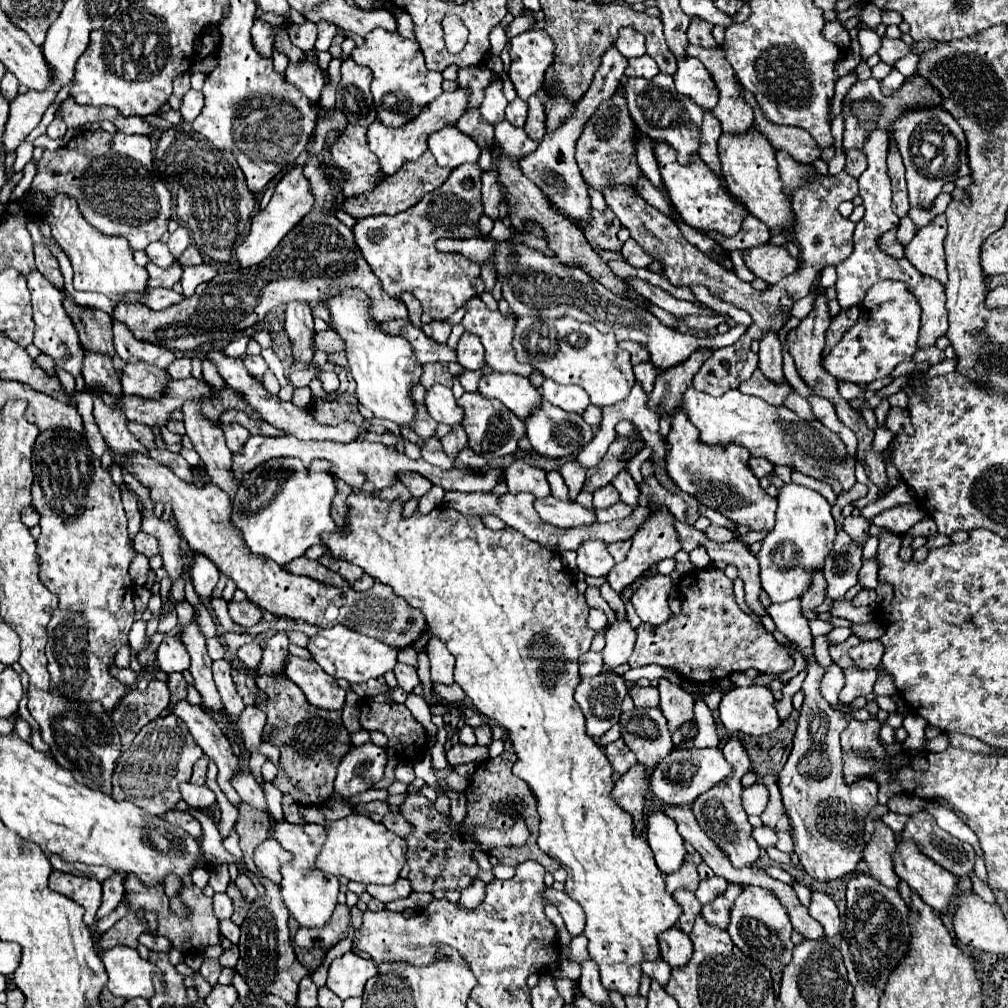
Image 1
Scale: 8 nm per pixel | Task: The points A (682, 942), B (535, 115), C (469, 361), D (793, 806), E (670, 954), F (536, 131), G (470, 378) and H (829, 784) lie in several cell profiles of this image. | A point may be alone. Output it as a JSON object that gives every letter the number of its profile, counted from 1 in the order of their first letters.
{"A":1,"B":2,"C":3,"D":4,"E":1,"F":2,"G":5,"H":4}

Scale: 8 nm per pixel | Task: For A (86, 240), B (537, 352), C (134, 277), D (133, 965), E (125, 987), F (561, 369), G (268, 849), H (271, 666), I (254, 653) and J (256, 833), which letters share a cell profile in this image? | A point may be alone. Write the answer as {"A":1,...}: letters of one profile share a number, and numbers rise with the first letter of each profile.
{"A":1,"B":2,"C":1,"D":3,"E":3,"F":2,"G":4,"H":5,"I":6,"J":7}

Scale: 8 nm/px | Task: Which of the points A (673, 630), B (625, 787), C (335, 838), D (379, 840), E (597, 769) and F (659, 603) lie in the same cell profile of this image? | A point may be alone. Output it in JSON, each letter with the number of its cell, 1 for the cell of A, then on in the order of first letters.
{"A":1,"B":2,"C":3,"D":3,"E":4,"F":5}

